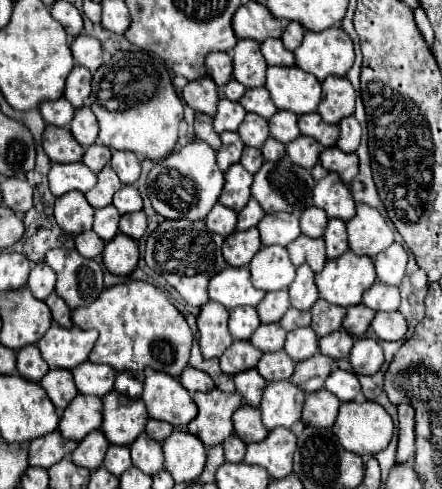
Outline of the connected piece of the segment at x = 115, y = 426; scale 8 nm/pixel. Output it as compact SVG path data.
M118 391L106 393L102 431L112 445L130 445L138 435L144 433L148 421L146 407L140 399L130 399Z

